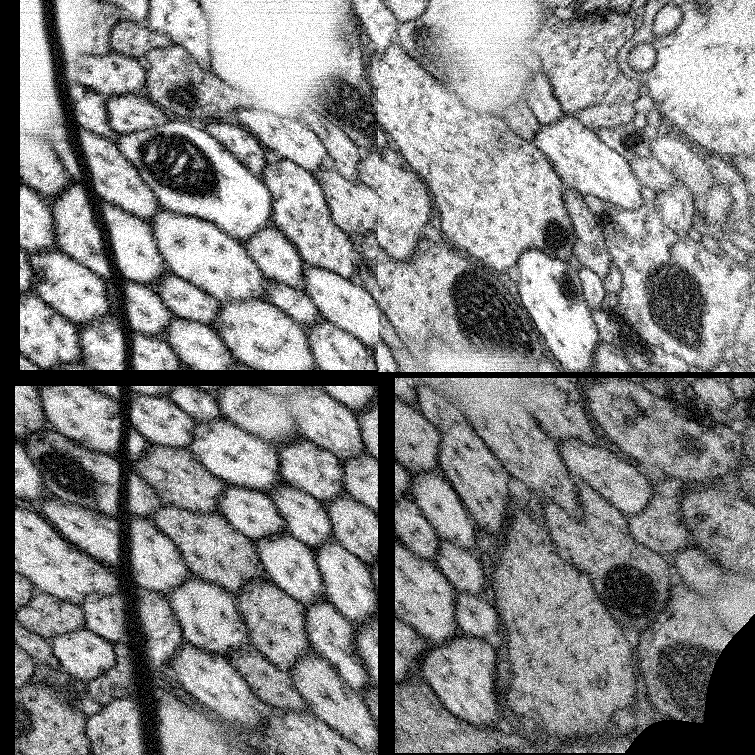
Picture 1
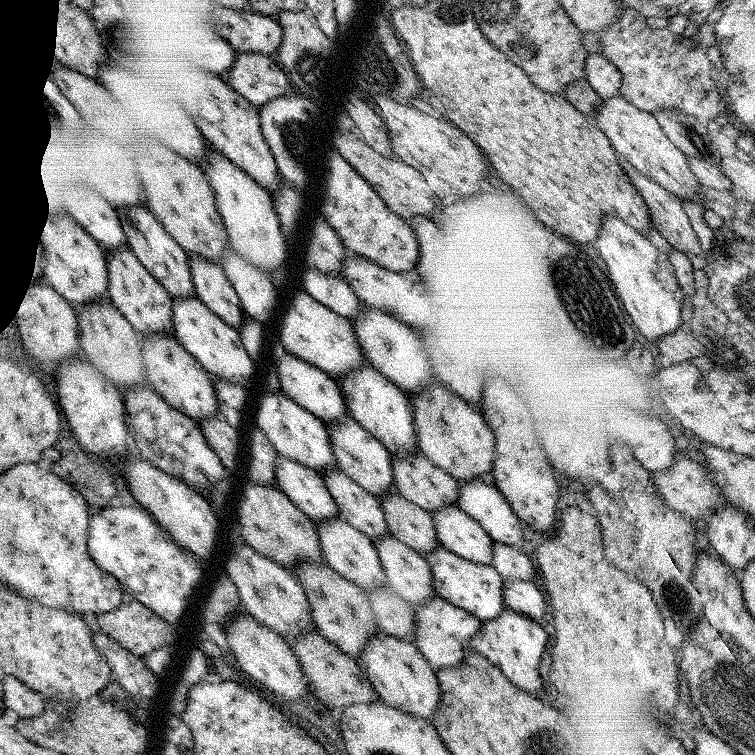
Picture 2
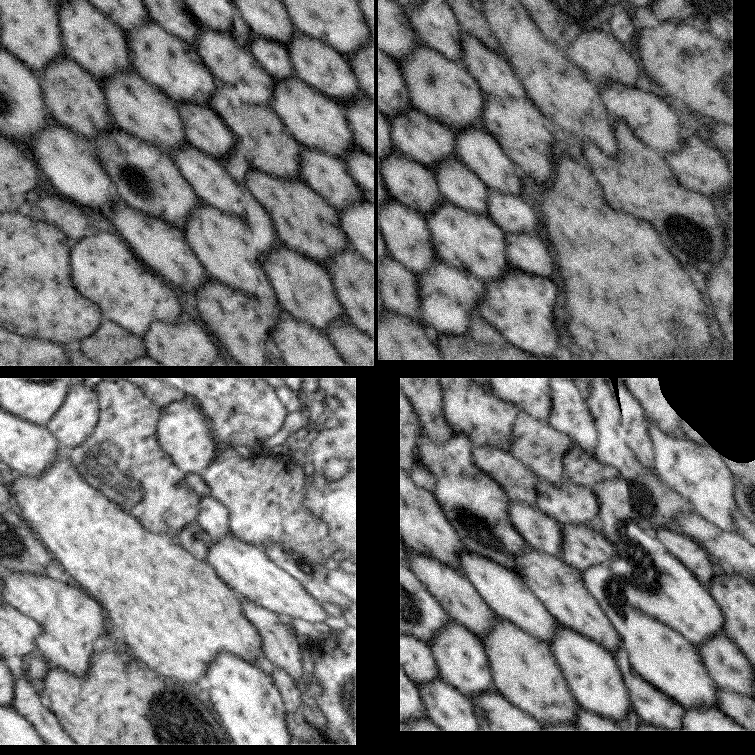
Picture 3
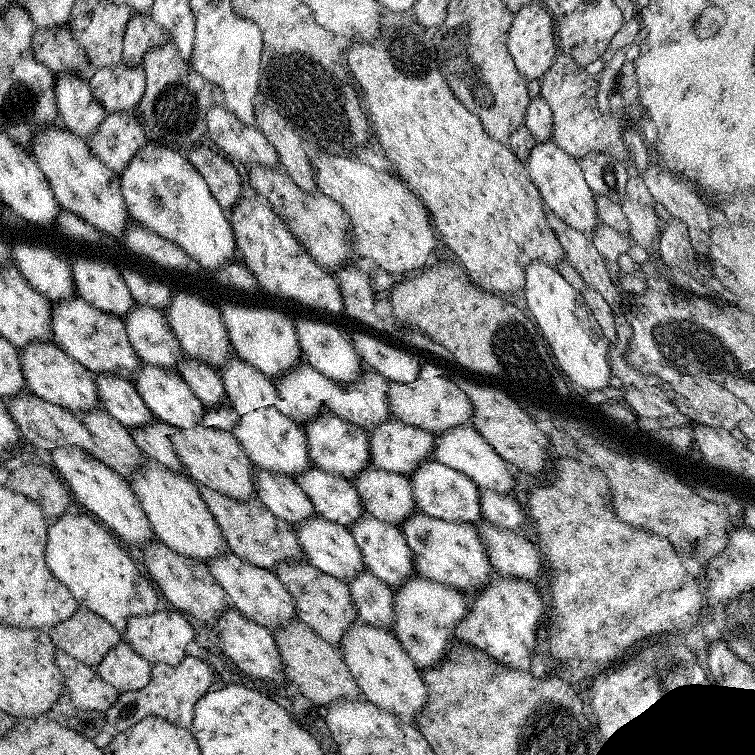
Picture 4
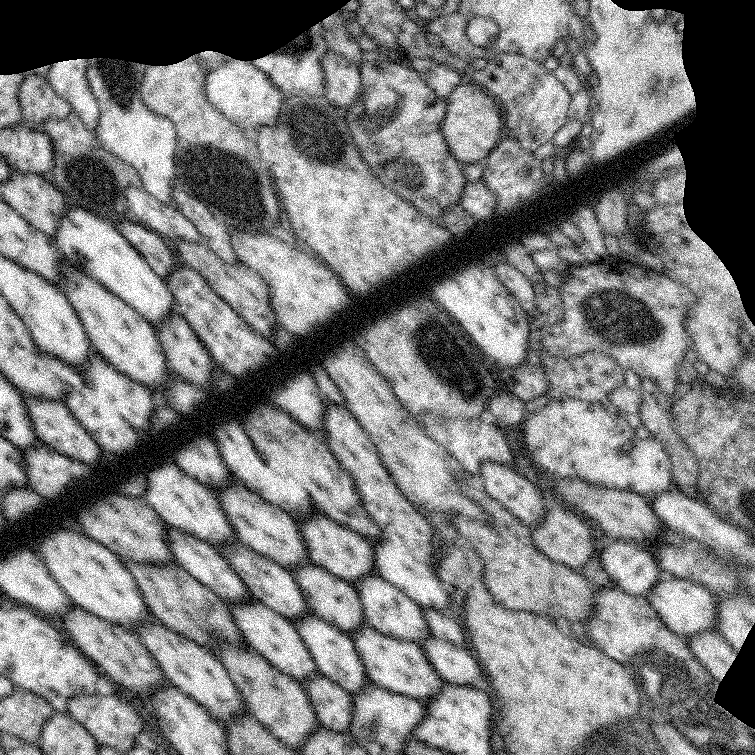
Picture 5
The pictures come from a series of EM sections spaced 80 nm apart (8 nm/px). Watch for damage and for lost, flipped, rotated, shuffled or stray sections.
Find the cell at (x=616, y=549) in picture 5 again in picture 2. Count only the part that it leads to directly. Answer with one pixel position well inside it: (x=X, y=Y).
(x=731, y=533)

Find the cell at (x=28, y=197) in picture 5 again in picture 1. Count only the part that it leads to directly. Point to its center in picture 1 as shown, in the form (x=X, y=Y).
(x=131, y=115)

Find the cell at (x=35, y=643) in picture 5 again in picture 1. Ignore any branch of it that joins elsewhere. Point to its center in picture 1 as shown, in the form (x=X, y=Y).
(x=26, y=544)

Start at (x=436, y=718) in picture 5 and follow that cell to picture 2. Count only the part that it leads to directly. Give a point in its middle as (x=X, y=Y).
(x=514, y=643)

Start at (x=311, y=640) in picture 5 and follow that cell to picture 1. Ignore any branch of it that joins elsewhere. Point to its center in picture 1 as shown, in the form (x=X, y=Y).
(x=348, y=587)

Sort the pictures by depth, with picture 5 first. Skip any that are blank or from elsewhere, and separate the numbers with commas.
5, 4, 2, 3, 1

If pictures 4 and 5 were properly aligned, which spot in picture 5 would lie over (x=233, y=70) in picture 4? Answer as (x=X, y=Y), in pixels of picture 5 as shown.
(x=153, y=166)

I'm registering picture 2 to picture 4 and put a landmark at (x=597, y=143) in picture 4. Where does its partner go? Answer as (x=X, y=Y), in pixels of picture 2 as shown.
(x=671, y=96)

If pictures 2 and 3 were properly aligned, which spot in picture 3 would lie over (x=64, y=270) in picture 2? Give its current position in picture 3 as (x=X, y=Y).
(x=10, y=22)

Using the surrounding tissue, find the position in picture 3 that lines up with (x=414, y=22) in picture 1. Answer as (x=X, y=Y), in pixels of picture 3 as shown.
(x=83, y=451)

